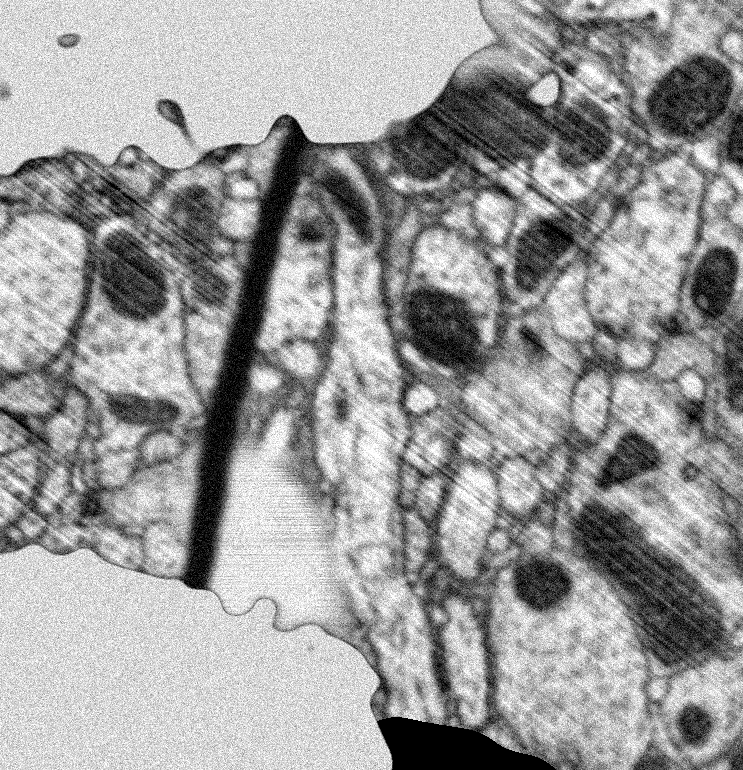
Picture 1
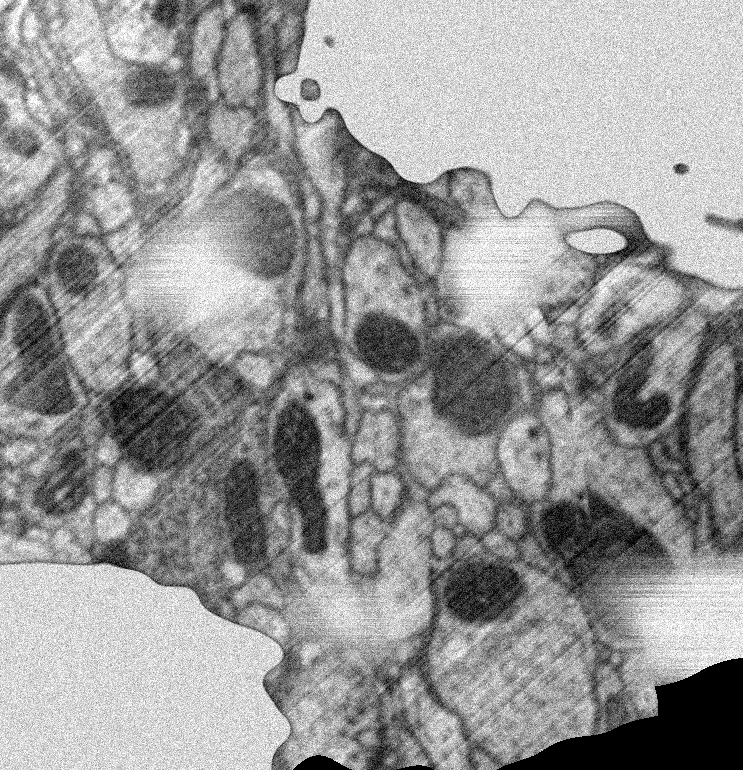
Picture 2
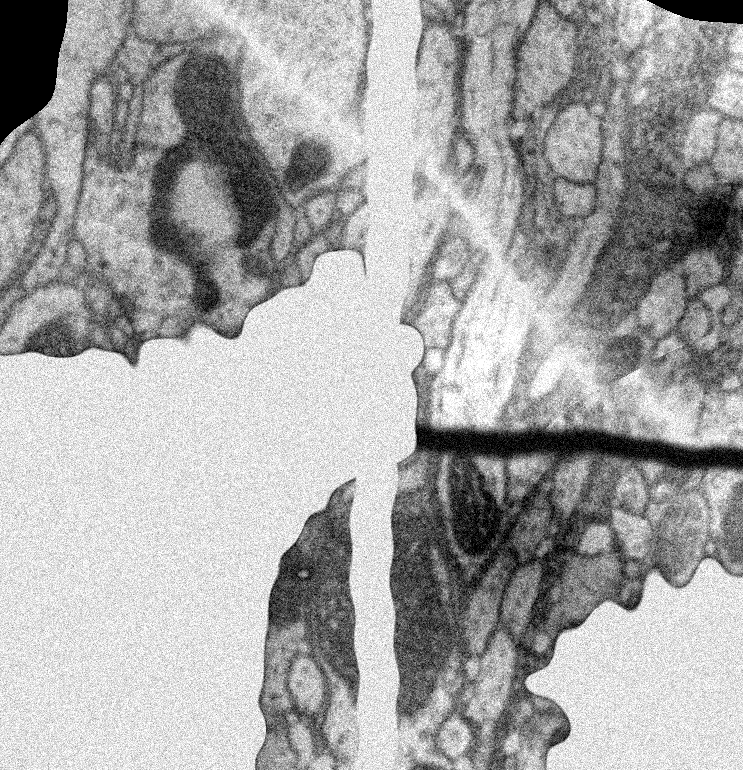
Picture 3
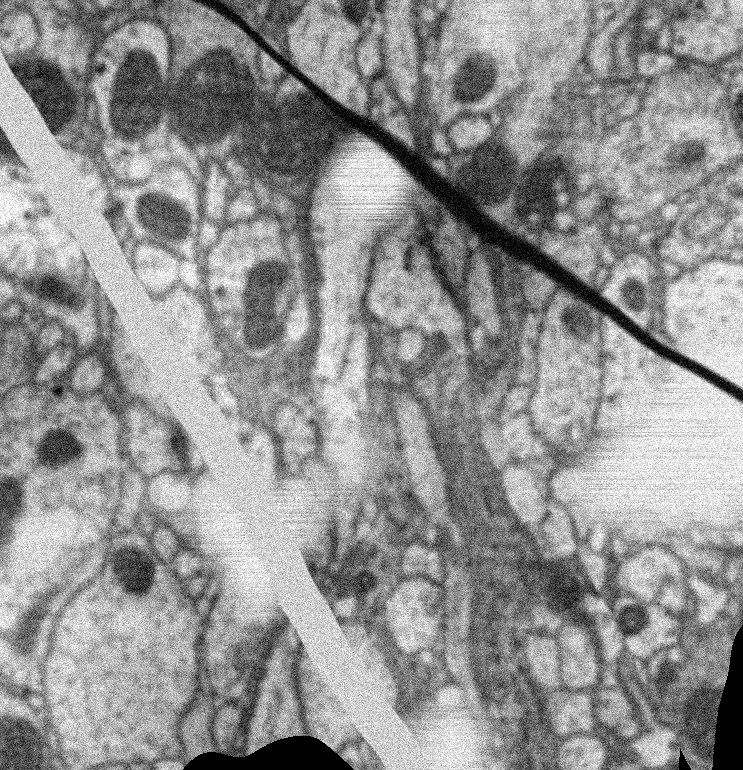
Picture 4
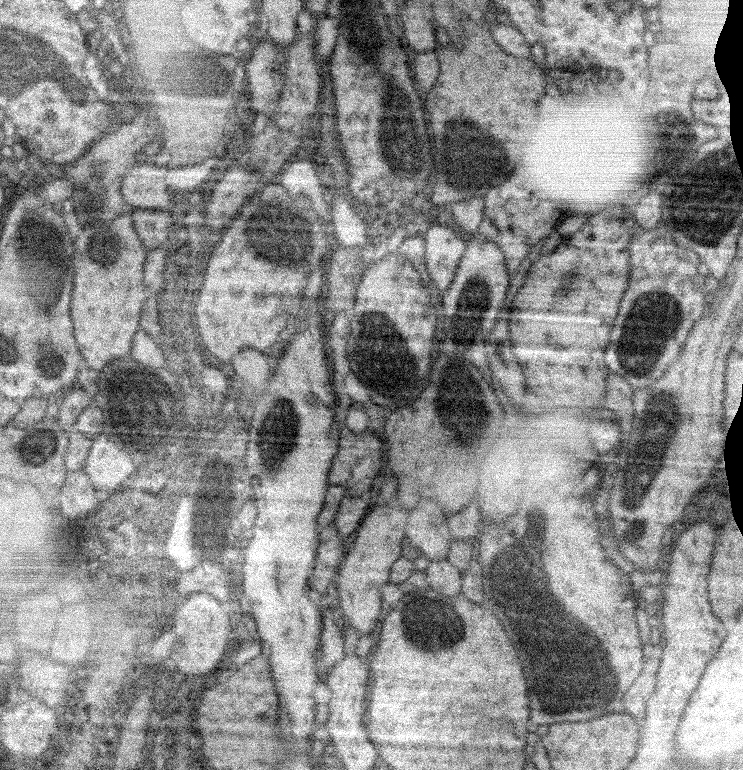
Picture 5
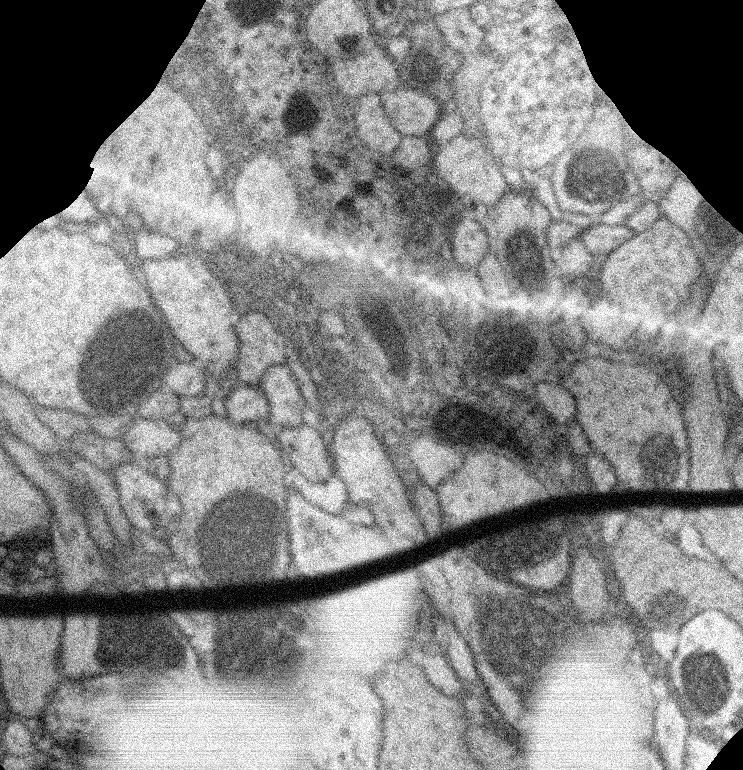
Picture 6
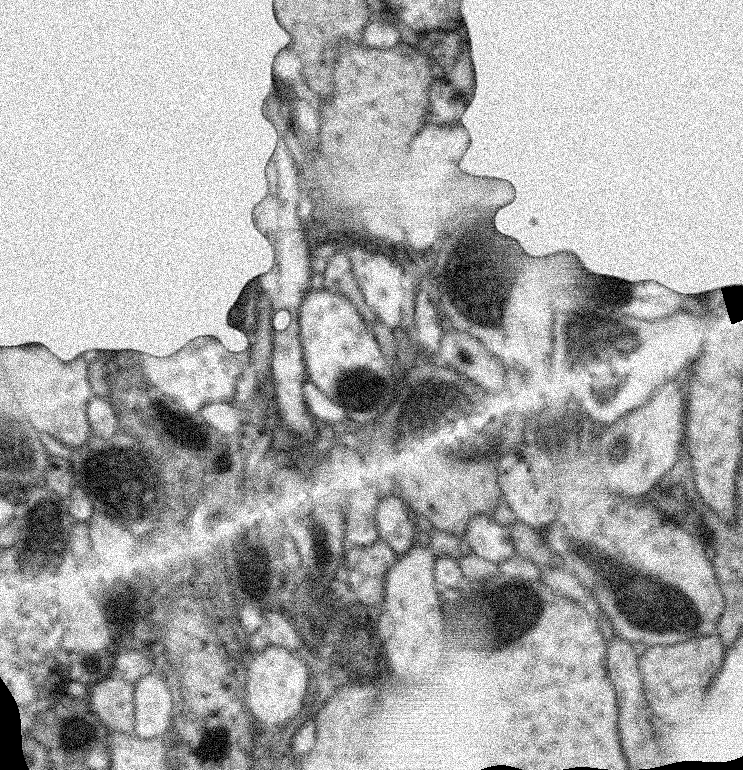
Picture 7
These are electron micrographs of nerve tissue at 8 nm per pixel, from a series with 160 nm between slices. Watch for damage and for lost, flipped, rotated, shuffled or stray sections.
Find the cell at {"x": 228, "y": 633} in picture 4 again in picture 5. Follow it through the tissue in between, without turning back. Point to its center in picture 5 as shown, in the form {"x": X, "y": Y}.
{"x": 348, "y": 679}

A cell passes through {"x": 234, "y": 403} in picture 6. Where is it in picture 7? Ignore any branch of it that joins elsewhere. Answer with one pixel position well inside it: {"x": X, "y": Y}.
{"x": 393, "y": 519}

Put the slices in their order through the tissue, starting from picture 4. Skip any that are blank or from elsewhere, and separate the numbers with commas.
4, 3, 1, 5, 2, 7, 6

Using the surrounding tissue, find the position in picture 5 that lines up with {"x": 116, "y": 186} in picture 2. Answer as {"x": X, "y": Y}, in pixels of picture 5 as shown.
{"x": 157, "y": 160}

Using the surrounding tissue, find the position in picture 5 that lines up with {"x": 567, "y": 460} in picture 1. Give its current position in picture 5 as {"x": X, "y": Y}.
{"x": 480, "y": 493}

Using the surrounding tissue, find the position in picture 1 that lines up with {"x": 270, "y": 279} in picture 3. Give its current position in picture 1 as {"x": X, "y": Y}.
{"x": 565, "y": 452}

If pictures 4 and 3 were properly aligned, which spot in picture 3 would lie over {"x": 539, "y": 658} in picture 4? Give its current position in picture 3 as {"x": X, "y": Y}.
{"x": 695, "y": 135}

